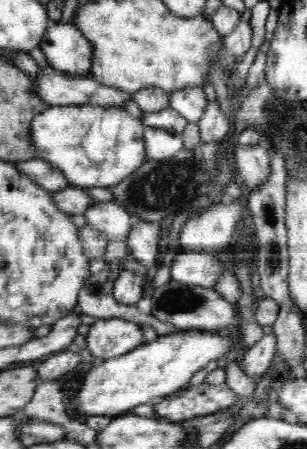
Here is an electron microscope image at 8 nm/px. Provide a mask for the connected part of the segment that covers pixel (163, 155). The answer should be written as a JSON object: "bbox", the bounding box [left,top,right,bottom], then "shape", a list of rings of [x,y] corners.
{"bbox":[144,128,184,160],"shape":[[[145,128],[144,141],[148,160],[168,159],[184,148],[181,135],[161,128]]]}

